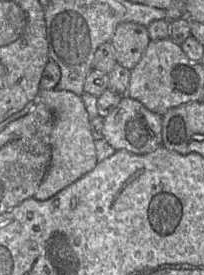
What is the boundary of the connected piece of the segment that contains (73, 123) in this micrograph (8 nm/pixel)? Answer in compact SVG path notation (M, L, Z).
M40 90L38 102L46 104L55 116L51 134L51 163L33 196L38 200L47 200L90 172L97 165L98 160L91 121L82 96L66 90Z

